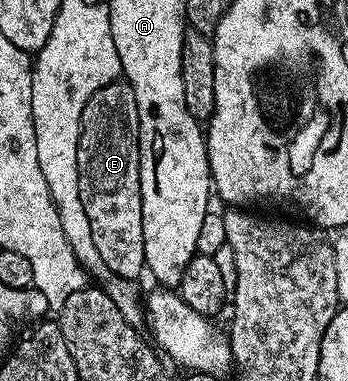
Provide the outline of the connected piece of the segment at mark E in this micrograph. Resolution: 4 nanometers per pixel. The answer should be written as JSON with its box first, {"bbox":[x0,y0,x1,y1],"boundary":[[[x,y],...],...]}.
{"bbox":[78,80,145,280],"boundary":[[[117,80],[98,88],[80,117],[78,140],[78,188],[86,217],[90,220],[90,232],[94,236],[94,248],[102,256],[102,264],[125,280],[133,280],[145,273],[144,241],[142,240],[142,196],[140,195],[140,121],[138,100],[134,100],[134,88],[127,80]]]}

